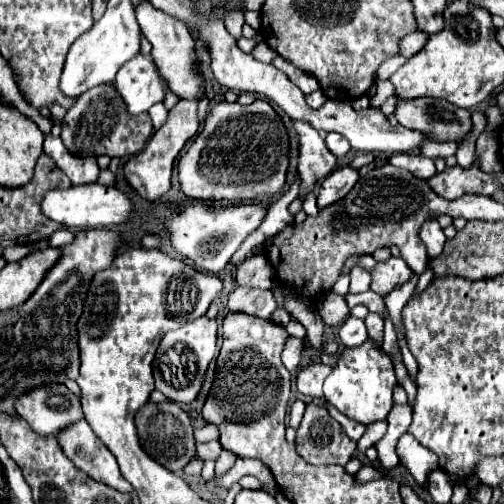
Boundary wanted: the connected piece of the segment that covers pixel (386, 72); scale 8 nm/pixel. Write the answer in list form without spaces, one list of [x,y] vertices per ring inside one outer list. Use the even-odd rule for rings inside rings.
[[[396,56],[383,62],[377,70],[376,81],[384,81],[390,78],[390,76],[408,59],[405,57]]]

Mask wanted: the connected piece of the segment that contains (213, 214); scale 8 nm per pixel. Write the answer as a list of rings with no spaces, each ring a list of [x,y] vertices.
[[[202,203],[188,205],[178,215],[168,219],[168,229],[172,231],[172,247],[178,255],[194,261],[194,265],[208,273],[220,273],[230,257],[236,253],[240,243],[252,233],[264,219],[266,209],[260,205],[242,207],[206,207]]]

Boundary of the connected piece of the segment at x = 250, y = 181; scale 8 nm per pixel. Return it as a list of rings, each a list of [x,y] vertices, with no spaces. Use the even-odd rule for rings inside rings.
[[[226,99],[214,103],[214,107],[206,113],[202,131],[190,145],[190,149],[180,157],[178,161],[178,179],[182,185],[182,191],[200,201],[252,201],[262,197],[274,197],[282,193],[286,185],[286,173],[288,173],[288,153],[290,153],[290,137],[286,133],[286,127],[280,119],[280,115],[274,111],[274,107],[264,101],[256,99],[252,105],[240,105],[238,101],[228,103]]]

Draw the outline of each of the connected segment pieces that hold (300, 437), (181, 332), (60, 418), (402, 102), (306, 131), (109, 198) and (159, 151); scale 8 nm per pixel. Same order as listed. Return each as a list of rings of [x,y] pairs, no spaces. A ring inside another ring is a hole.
[[[308,403],[296,431],[296,449],[312,465],[346,465],[354,455],[356,443],[344,435],[340,423],[332,419],[324,407]]]
[[[198,317],[186,325],[182,325],[176,331],[168,331],[164,339],[160,341],[160,347],[156,351],[156,359],[152,361],[154,369],[154,381],[156,389],[166,395],[170,401],[176,403],[192,403],[204,383],[208,365],[212,359],[216,359],[216,321],[208,317]]]
[[[56,383],[22,395],[16,401],[16,413],[42,437],[58,435],[84,419],[78,397],[66,385]]]
[[[396,97],[394,115],[402,127],[432,131],[432,135],[440,135],[440,141],[454,139],[460,143],[472,127],[470,113],[444,99]]]
[[[294,123],[298,131],[300,143],[300,157],[298,157],[298,173],[300,173],[300,193],[298,199],[306,199],[308,193],[316,189],[316,185],[328,177],[336,165],[338,157],[326,147],[324,139],[318,135],[316,129],[308,127],[308,123]]]
[[[88,183],[88,185],[72,185],[68,189],[50,189],[46,191],[42,199],[42,213],[66,227],[78,227],[78,229],[88,229],[88,227],[112,227],[128,219],[130,215],[130,201],[120,193],[116,187],[104,187],[98,183]]]
[[[178,99],[178,103],[168,111],[166,123],[152,133],[152,137],[146,141],[146,147],[132,155],[126,165],[124,165],[124,177],[128,185],[148,203],[160,199],[168,189],[170,189],[170,177],[172,177],[172,167],[182,151],[184,143],[194,137],[200,129],[200,119],[198,119],[198,99]]]

